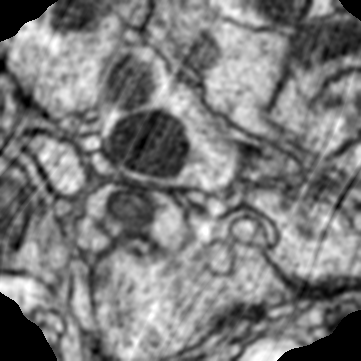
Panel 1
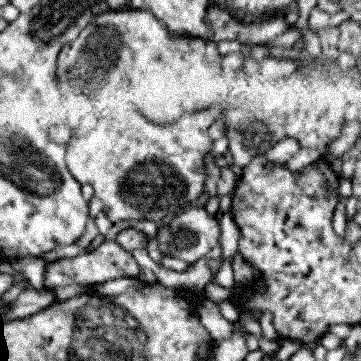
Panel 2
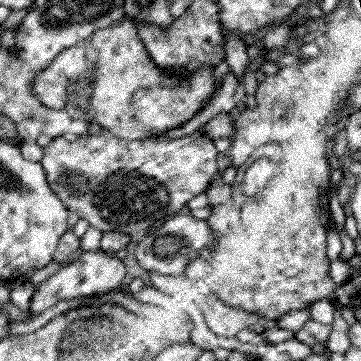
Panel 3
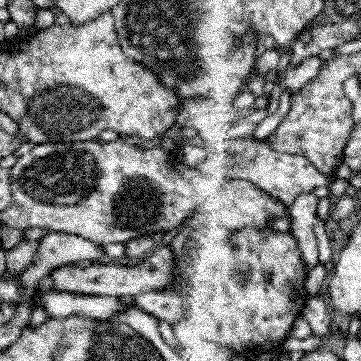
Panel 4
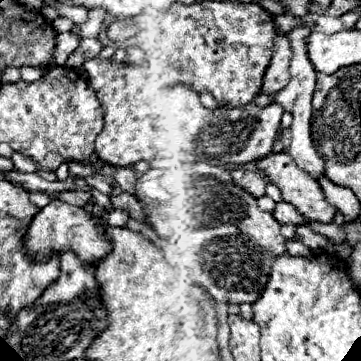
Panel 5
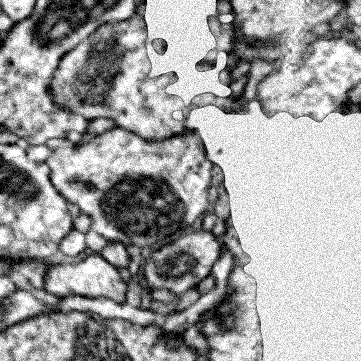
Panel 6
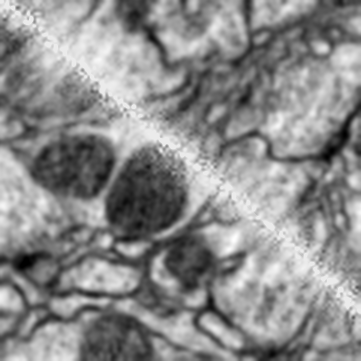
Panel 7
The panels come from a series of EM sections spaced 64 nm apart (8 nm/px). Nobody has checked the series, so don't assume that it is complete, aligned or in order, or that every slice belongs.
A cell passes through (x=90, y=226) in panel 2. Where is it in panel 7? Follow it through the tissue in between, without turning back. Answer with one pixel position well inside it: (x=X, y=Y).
(x=66, y=245)

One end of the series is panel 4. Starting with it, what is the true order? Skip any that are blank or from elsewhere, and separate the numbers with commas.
4, 5, 7, 1, 3, 6, 2

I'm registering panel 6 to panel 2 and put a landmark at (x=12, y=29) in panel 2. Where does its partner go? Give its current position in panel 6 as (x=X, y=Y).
(x=9, y=40)

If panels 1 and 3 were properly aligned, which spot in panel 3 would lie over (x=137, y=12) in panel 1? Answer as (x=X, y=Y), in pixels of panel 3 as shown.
(x=9, y=135)

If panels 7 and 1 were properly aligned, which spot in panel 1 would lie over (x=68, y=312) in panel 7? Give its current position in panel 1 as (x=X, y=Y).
(x=11, y=159)

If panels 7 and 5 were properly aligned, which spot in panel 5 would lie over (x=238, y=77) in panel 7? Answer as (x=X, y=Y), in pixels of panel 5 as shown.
(x=74, y=193)

